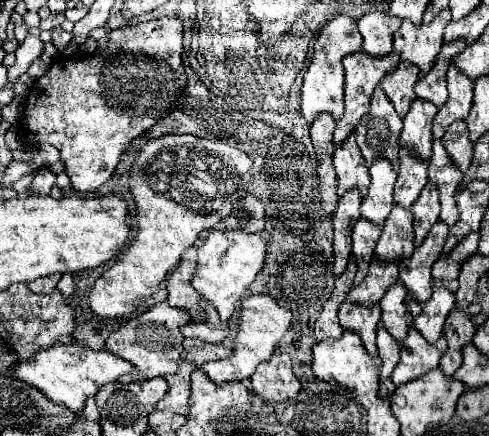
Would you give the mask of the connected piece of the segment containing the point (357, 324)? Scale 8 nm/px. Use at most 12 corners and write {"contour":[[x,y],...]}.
{"contour":[[341,303],[341,327],[353,329],[365,349],[377,355],[375,331],[381,319],[379,303],[359,307]]}

